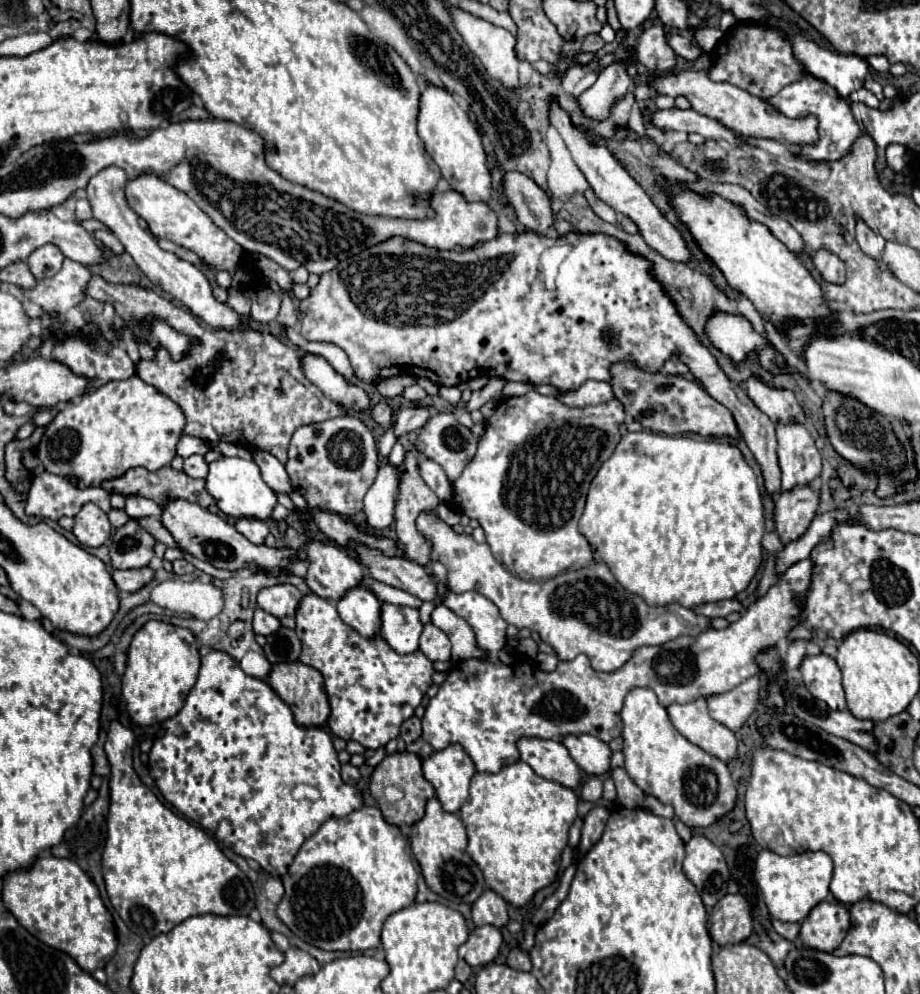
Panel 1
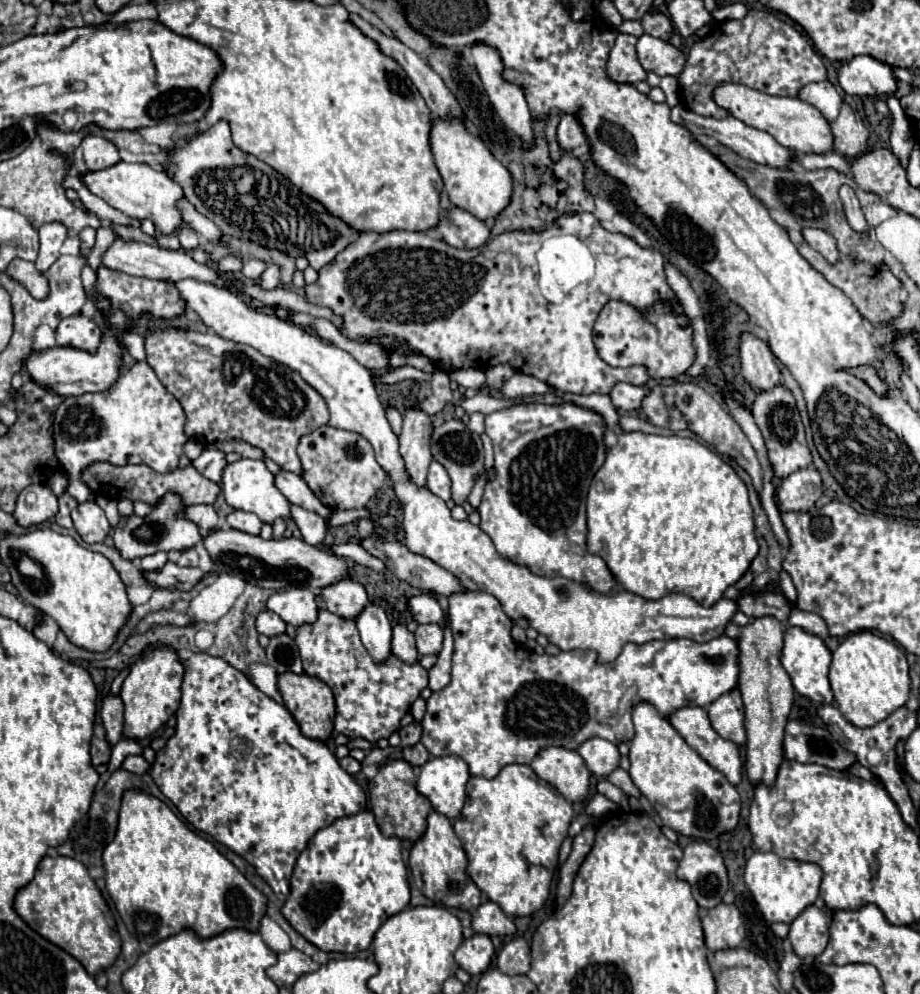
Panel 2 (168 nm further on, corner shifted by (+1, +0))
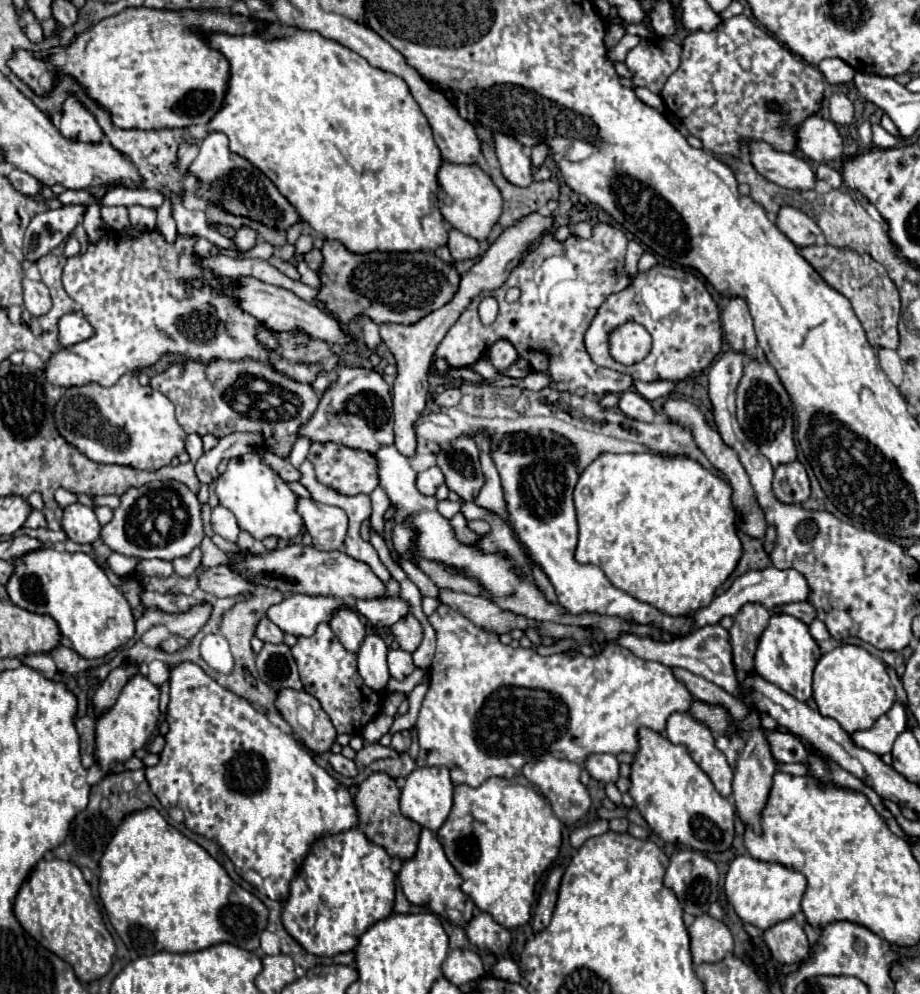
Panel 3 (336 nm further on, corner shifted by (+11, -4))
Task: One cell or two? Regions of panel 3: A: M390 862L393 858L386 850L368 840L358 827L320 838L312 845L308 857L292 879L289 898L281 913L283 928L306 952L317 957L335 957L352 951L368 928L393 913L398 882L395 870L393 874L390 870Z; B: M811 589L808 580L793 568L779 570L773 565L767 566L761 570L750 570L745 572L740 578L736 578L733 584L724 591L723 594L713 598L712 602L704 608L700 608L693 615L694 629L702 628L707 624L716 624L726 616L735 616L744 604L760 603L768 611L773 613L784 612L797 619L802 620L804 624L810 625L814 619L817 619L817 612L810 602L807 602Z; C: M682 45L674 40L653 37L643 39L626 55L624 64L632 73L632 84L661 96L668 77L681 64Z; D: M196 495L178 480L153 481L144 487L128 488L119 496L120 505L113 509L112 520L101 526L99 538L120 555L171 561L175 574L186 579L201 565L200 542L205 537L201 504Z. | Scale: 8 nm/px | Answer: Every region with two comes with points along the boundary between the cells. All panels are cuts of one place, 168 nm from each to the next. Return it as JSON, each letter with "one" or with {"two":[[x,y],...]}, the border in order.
{"A":"one","B":{"two":[[806,601],[802,600],[779,605],[772,611]]},"C":"one","D":{"two":[[199,547],[194,547],[186,555],[176,557],[171,561]]}}

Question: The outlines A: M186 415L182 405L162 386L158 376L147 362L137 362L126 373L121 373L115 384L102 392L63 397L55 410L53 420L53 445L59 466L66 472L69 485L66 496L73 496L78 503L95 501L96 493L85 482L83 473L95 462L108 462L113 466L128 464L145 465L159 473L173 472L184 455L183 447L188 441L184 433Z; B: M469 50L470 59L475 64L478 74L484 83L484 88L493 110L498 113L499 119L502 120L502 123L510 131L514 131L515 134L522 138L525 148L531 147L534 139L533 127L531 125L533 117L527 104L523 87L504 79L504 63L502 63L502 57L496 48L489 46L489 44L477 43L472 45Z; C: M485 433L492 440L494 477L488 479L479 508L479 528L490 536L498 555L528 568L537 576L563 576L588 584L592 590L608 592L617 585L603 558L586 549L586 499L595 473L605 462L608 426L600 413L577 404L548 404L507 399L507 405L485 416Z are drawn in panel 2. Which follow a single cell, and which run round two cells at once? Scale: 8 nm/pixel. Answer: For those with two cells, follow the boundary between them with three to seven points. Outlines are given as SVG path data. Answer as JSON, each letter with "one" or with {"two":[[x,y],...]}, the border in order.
{"A":"one","B":"one","C":"one"}

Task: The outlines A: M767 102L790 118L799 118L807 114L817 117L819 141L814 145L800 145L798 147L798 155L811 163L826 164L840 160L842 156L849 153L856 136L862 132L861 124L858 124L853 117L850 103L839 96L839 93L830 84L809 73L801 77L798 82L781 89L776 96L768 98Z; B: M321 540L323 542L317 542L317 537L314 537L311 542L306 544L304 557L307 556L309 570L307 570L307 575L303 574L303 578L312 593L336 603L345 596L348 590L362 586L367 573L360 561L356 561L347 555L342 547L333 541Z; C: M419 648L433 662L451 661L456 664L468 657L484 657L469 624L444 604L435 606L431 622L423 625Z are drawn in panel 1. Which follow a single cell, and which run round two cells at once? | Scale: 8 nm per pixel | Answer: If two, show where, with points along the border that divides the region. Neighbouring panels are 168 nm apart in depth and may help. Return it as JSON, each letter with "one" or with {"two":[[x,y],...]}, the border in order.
{"A":"one","B":"one","C":{"two":[[430,623],[438,627],[448,637],[451,647],[451,660]]}}

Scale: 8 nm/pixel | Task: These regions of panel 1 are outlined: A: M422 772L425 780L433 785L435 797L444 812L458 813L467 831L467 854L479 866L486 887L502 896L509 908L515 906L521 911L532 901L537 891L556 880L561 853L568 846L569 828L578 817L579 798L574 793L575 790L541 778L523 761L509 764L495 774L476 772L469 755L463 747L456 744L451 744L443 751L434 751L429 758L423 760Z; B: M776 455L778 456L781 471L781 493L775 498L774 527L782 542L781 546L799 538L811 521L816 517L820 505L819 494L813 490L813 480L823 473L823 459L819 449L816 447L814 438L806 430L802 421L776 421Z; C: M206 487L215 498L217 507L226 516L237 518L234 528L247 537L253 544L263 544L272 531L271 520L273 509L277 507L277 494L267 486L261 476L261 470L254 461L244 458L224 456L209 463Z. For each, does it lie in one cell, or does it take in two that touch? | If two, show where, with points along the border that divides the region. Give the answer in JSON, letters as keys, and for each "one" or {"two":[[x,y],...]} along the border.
{"A":{"two":[[476,772],[470,778],[468,796],[462,803],[458,813]]},"B":{"two":[[810,485],[808,483],[796,484],[782,491]]},"C":{"two":[[237,519],[242,516],[257,517],[268,522]]}}

